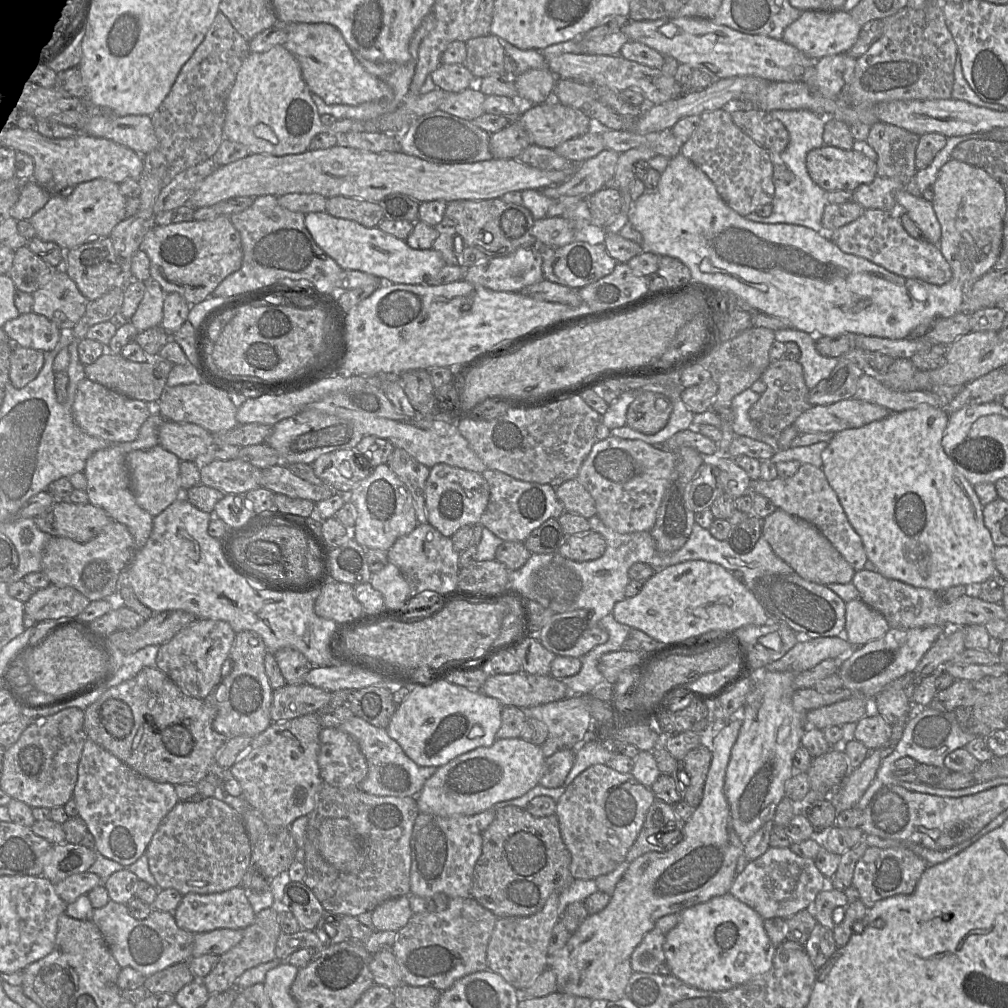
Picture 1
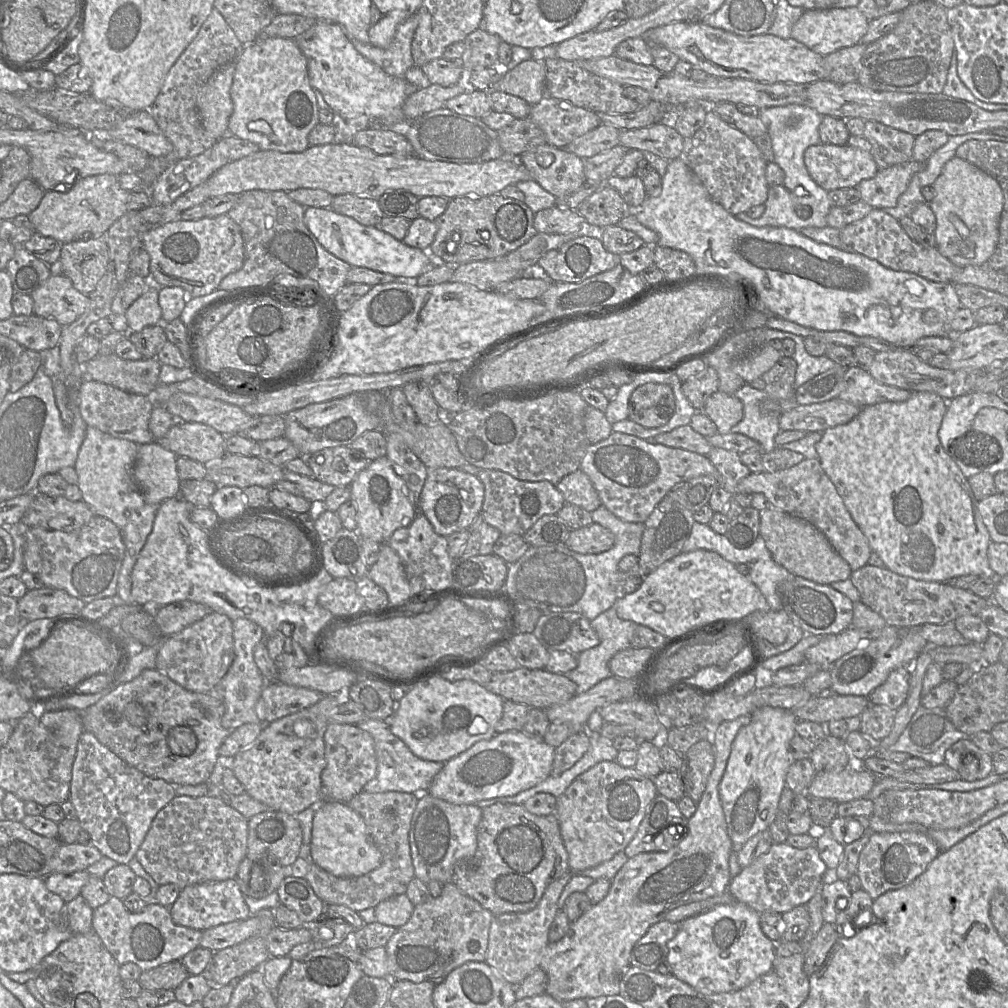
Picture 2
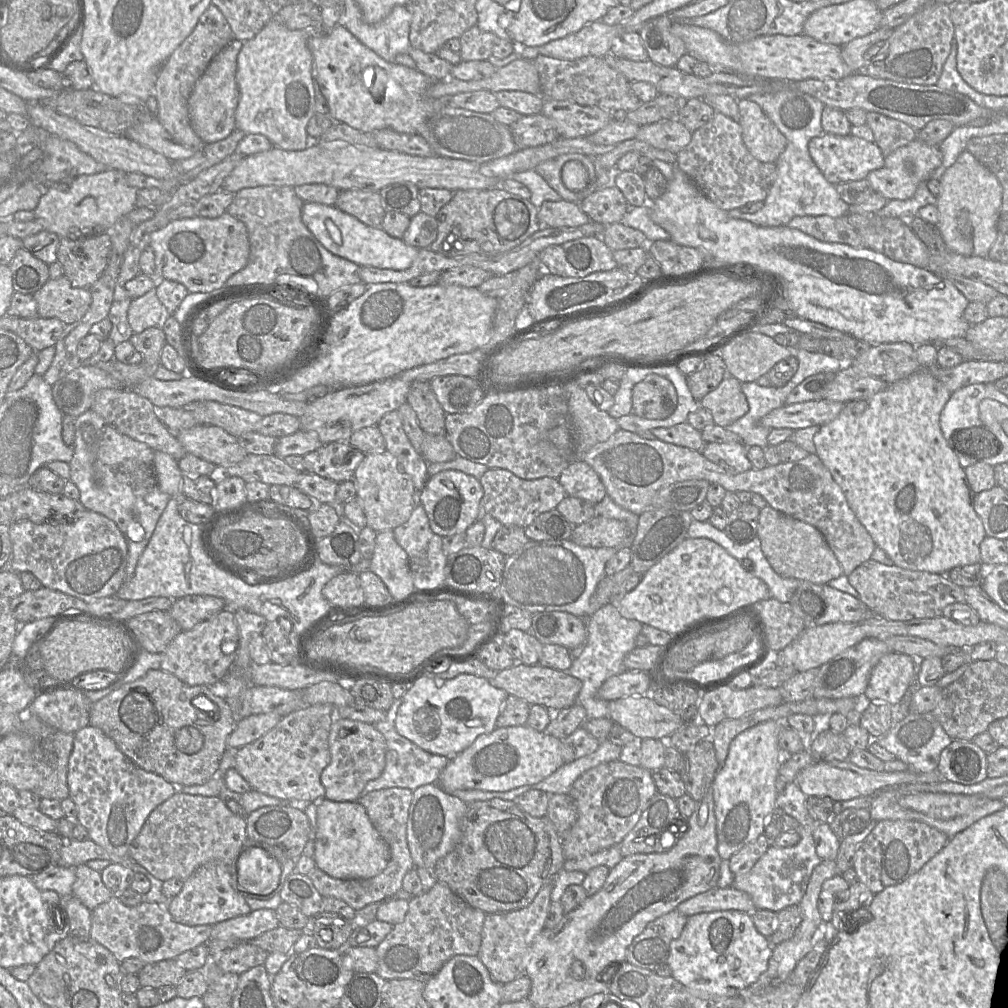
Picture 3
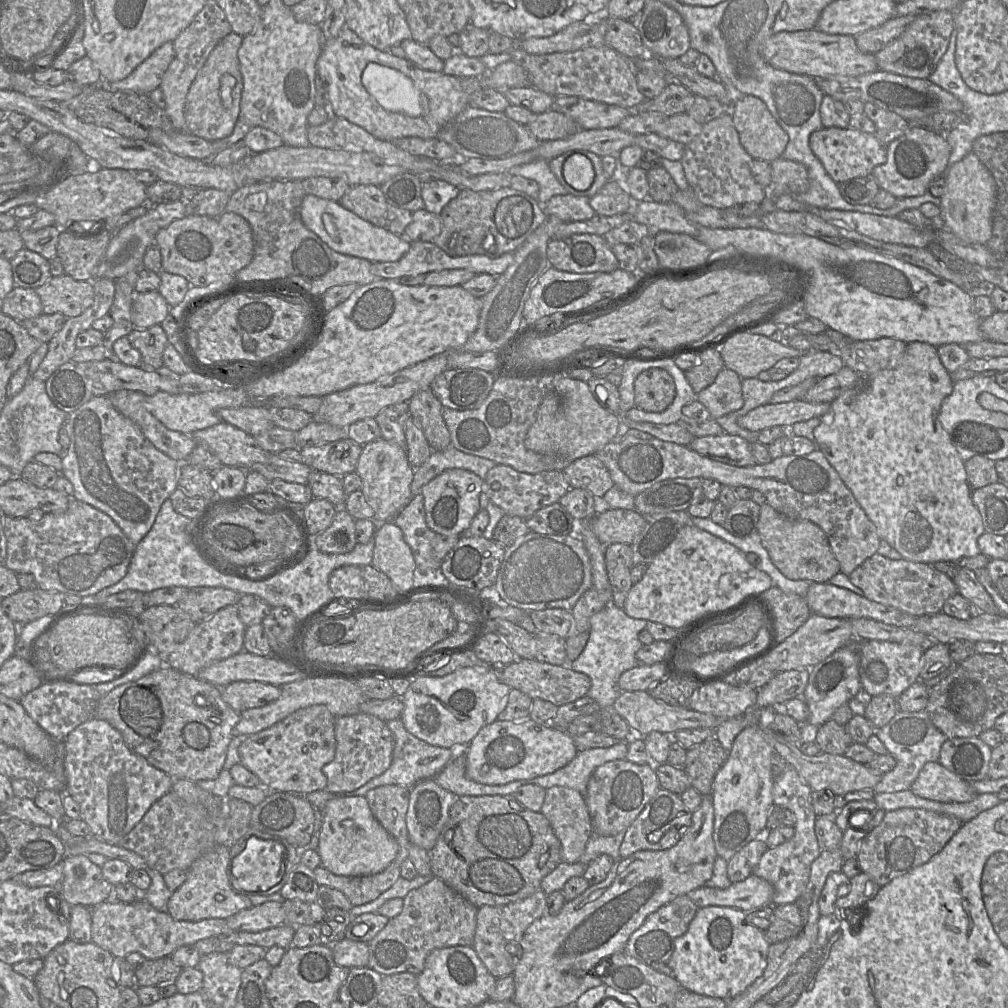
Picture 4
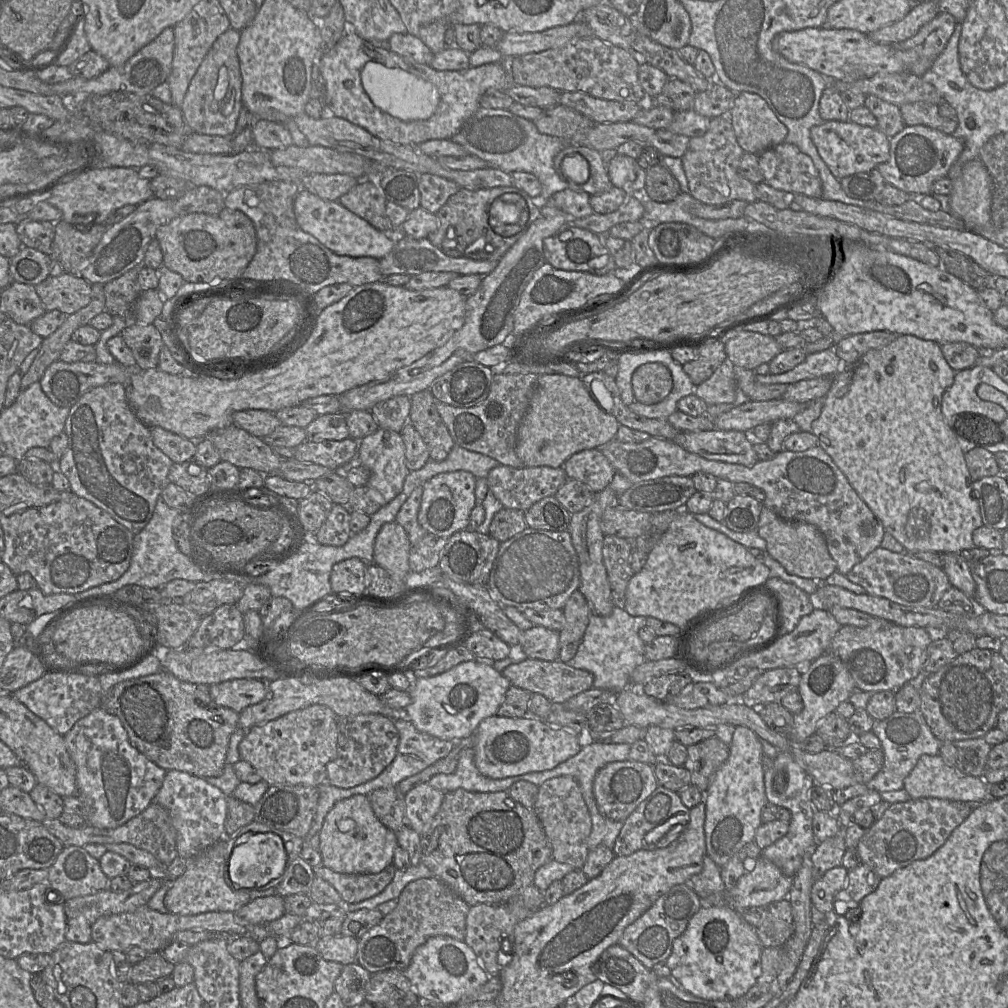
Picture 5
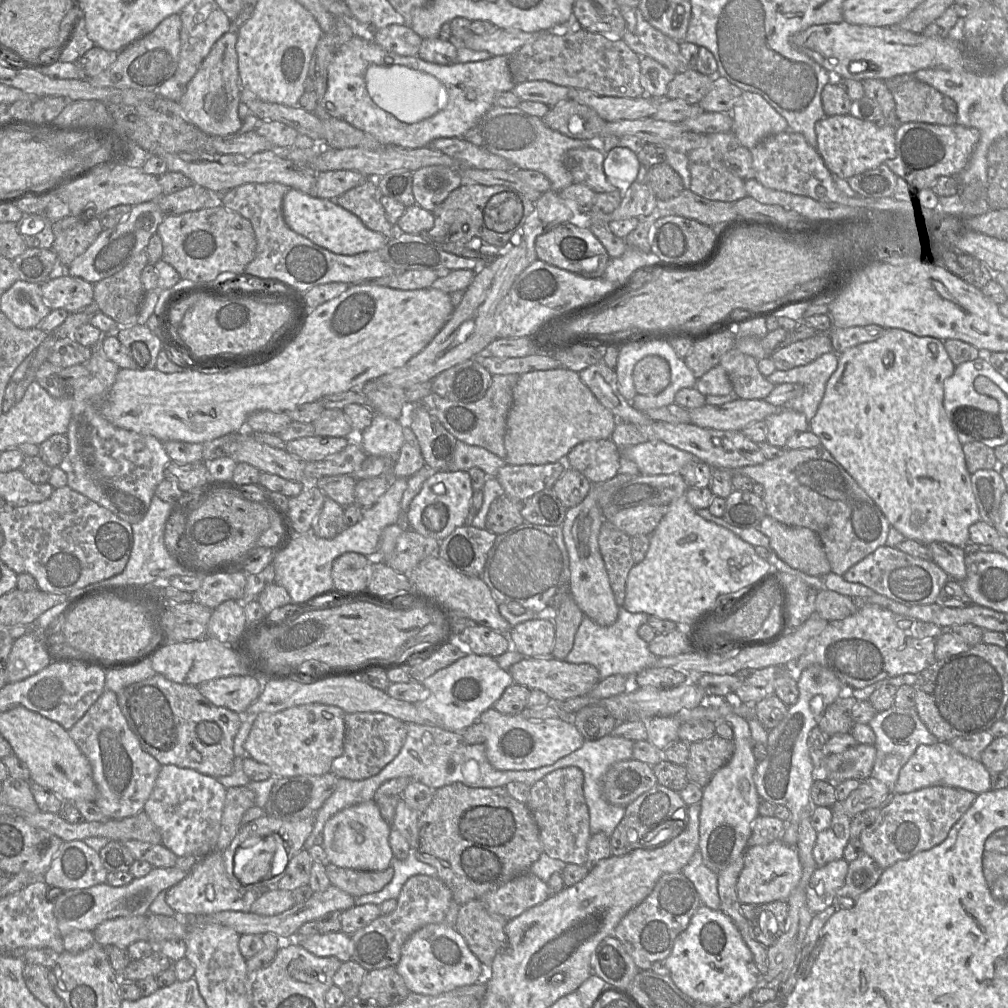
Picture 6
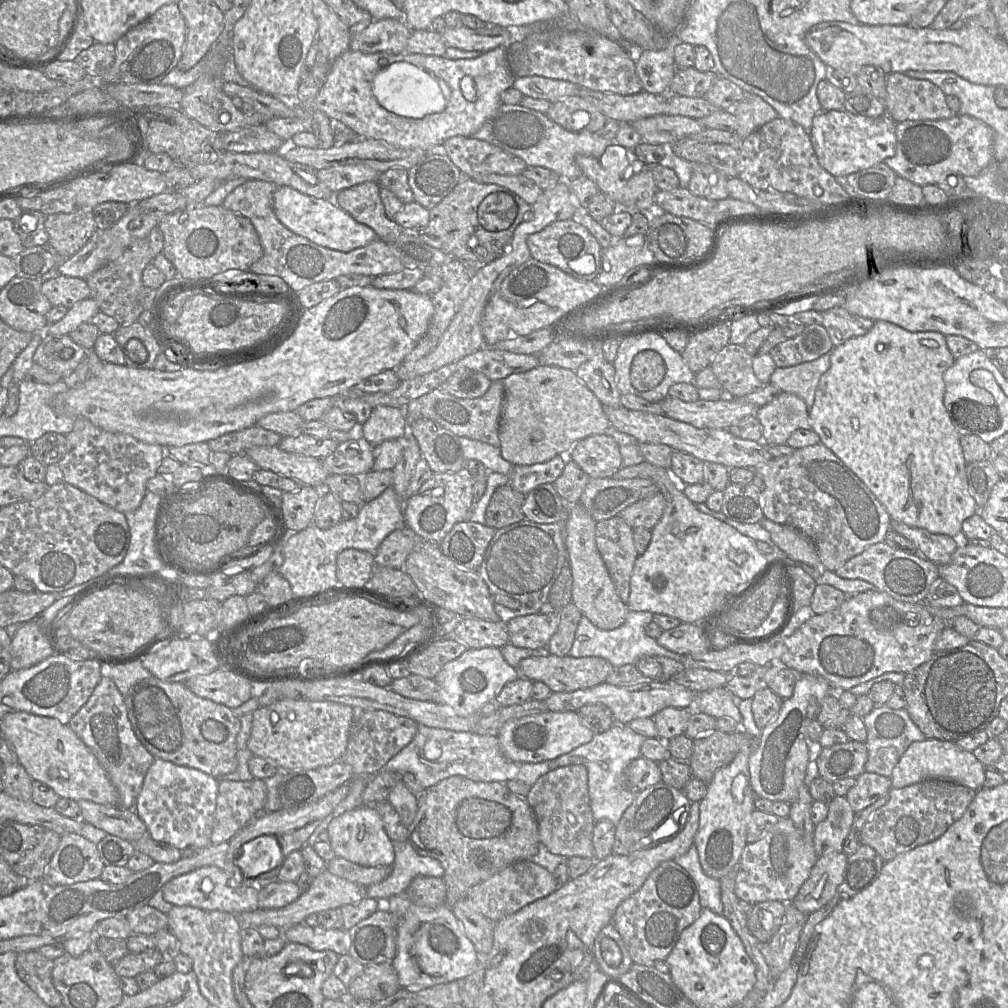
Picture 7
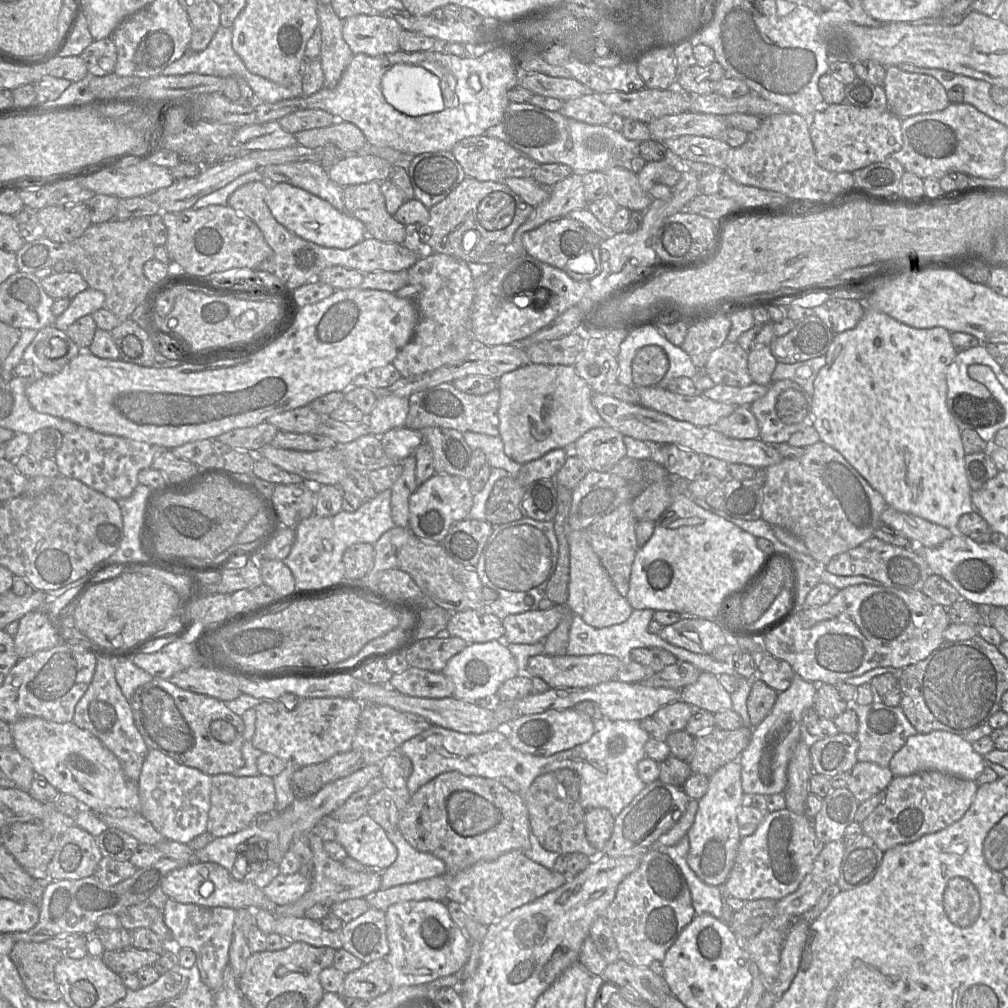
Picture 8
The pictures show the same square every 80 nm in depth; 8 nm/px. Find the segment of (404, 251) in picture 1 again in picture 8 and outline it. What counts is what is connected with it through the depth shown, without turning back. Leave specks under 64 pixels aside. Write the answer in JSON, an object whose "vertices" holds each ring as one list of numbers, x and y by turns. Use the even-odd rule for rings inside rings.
{"vertices":[[287,183,269,184,265,203,274,218,300,238,323,247,348,249,367,237,365,225,347,212,340,212,327,201]]}

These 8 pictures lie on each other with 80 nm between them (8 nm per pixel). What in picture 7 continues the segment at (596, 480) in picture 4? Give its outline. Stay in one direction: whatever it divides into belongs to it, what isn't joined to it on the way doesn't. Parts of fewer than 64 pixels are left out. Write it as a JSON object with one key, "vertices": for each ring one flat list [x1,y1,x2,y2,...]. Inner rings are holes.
{"vertices":[[608,433,583,438,566,456,591,479,613,477,622,466,620,447]]}

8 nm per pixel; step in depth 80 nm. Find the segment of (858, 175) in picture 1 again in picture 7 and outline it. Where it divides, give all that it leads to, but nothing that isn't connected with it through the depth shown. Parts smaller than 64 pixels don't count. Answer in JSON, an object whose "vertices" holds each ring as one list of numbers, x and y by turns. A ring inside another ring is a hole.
{"vertices":[[845,109,821,111,812,120,810,140,820,166,834,177,847,177,895,155,896,124,888,115,872,118]]}

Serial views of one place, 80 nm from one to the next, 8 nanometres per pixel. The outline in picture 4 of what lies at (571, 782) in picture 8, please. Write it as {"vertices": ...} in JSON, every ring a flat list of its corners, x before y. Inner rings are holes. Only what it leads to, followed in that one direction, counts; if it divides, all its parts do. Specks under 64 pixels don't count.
{"vertices":[[562,786,545,790,540,813,548,819,561,843,562,861,577,863,592,836,592,823,584,796]]}

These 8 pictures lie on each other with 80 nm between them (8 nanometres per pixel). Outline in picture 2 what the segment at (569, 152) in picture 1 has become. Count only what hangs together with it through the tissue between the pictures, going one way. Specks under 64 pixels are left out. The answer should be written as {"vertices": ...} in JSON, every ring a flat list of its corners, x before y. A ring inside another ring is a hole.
{"vertices":[[602,124,569,143,565,149,580,158,590,158,619,145,620,130]]}

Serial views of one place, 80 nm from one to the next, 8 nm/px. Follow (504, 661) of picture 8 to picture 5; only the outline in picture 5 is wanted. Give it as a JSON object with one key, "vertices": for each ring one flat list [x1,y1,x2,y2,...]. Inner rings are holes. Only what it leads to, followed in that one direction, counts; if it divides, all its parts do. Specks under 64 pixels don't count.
{"vertices":[[481,660,462,662,442,674,418,678,415,686,409,687,407,692,411,696,412,702,405,708,407,720,420,732,441,740,458,741,475,734,482,720,497,714,510,686,511,682,489,663]]}

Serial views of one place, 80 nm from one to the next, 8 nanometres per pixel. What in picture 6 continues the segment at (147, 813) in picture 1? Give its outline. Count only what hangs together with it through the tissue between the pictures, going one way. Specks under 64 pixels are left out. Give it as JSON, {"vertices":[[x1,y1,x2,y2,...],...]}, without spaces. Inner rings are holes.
{"vertices":[[105,689,68,733,91,765,96,785,94,803,106,819,124,819,143,811,162,765,142,749,118,705,117,694]]}

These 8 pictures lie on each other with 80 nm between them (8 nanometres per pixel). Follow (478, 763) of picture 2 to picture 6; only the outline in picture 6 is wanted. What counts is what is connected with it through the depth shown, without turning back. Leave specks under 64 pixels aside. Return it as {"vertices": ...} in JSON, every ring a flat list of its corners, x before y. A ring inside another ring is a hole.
{"vertices":[[494,707,484,711,479,720,487,728,487,759,497,770,533,770,549,766,585,743,585,738,575,725,565,721,530,720,520,715,504,715]]}

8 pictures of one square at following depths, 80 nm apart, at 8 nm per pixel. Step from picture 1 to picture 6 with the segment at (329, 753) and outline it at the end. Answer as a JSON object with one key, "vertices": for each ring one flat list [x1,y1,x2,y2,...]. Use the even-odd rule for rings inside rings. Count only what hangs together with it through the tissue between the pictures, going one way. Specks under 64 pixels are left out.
{"vertices":[[355,712,345,716,344,748,341,756,334,759,331,772,338,778,350,780,363,780,377,775,400,752,406,742,406,723,388,714,379,712]]}

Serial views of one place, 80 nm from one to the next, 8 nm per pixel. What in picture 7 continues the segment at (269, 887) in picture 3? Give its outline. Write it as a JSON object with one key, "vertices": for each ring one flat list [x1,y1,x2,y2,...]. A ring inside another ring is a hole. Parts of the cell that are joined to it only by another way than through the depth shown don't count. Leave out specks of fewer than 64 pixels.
{"vertices":[[262,835,242,845,236,865,246,878,256,878,283,863,281,847,275,836]]}

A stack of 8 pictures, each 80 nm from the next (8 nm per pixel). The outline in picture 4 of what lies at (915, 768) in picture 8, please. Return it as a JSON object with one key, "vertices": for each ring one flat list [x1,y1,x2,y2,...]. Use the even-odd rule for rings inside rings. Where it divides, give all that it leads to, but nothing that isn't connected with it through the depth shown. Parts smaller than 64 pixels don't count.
{"vertices":[[940,762,926,763,910,790,918,797,945,803,970,802,978,795,969,782,946,769]]}

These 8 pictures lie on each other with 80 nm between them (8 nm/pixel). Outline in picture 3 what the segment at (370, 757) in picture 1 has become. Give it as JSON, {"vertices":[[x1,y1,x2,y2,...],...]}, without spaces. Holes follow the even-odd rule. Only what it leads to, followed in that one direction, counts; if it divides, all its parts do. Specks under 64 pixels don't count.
{"vertices":[[387,719,372,725,375,726,386,740,386,764,382,774,365,785,361,792,361,796,366,795,371,791,394,787,407,788,414,791,422,785,435,784,438,782,442,771,450,761,449,758,431,754,421,749,407,738,401,736,397,732,392,720]]}

